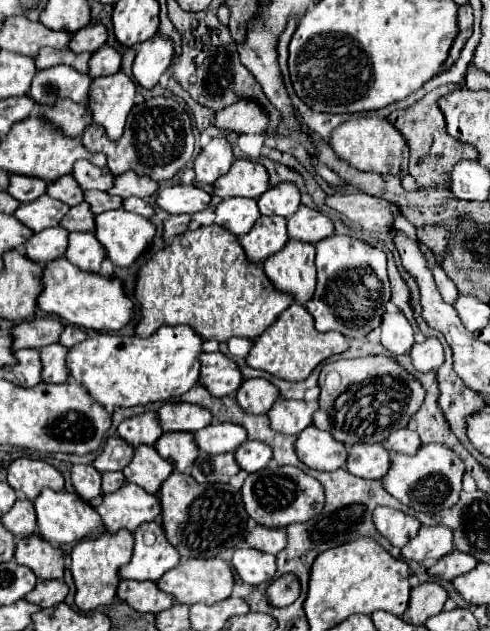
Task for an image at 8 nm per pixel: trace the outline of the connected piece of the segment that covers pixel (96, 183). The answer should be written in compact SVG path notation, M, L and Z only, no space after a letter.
M80 159L74 163L72 175L84 191L86 189L108 191L114 185L114 175L108 171L108 167L96 167L86 159Z

